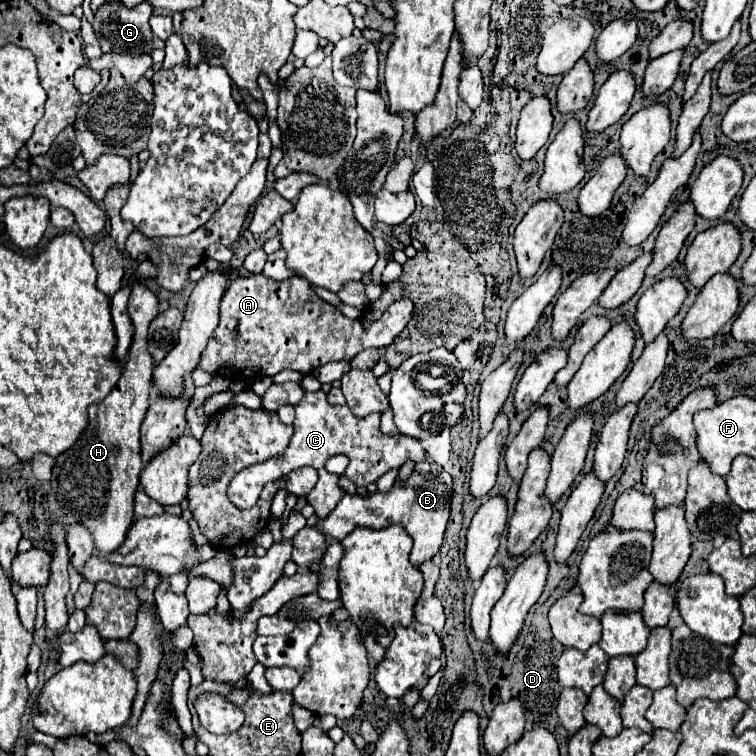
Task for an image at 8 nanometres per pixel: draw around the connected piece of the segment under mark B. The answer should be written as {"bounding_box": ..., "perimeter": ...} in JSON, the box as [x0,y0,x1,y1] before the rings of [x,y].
{"bounding_box":[316,471,452,567],"perimeter":[[[414,471],[408,479],[408,485],[402,487],[400,481],[396,479],[394,487],[388,493],[376,491],[376,493],[370,493],[368,497],[346,495],[346,499],[342,499],[326,519],[318,519],[316,529],[328,537],[342,541],[356,525],[382,529],[382,527],[400,523],[414,541],[410,563],[414,567],[420,567],[424,561],[430,561],[442,547],[444,531],[450,517],[450,499],[452,499],[452,477],[448,473],[420,475]]]}

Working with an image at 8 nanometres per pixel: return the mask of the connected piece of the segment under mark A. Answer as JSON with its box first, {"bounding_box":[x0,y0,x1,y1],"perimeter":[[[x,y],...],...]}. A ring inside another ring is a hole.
{"bounding_box":[200,273,380,379],"perimeter":[[[262,273],[252,277],[238,277],[232,281],[232,285],[226,289],[222,303],[220,303],[220,325],[216,327],[214,335],[208,341],[208,347],[202,353],[200,367],[208,373],[220,375],[224,379],[254,379],[254,377],[274,377],[282,369],[292,369],[300,373],[312,373],[324,363],[340,361],[340,359],[352,359],[356,353],[372,347],[372,343],[378,341],[374,329],[380,329],[380,325],[372,325],[367,329],[360,319],[348,319],[344,317],[336,307],[322,301],[308,279],[302,279],[298,275],[286,279],[286,281],[272,281],[264,277]],[[234,333],[240,335],[240,341],[234,343]]]}

